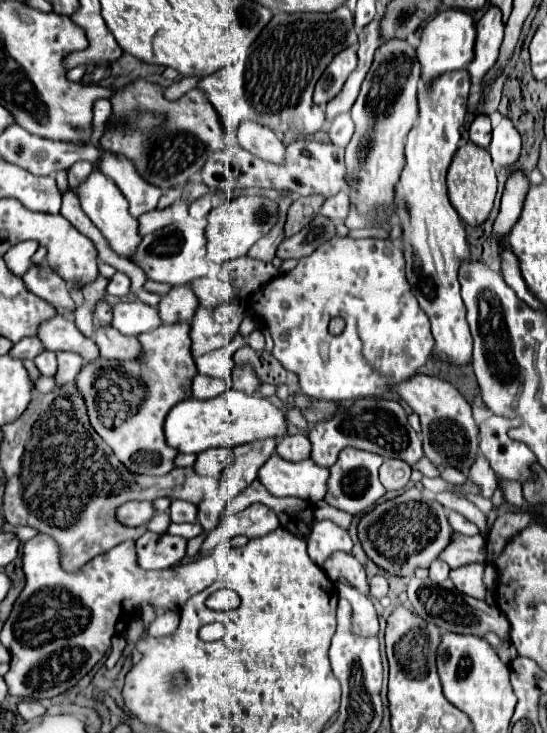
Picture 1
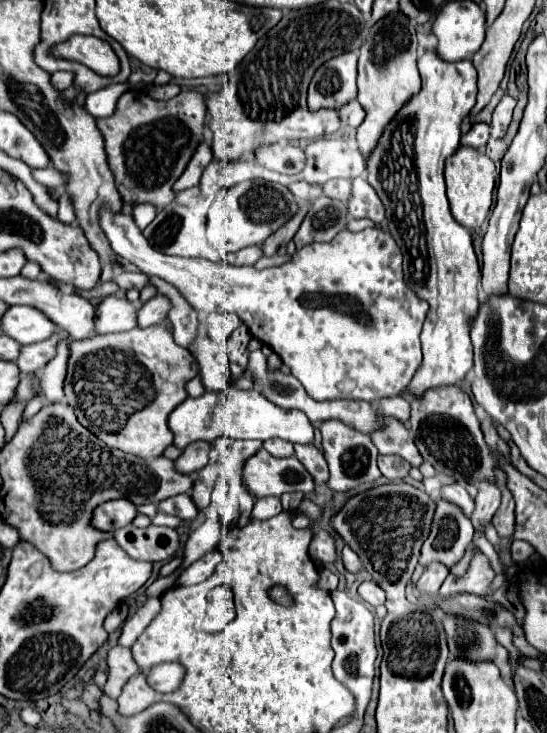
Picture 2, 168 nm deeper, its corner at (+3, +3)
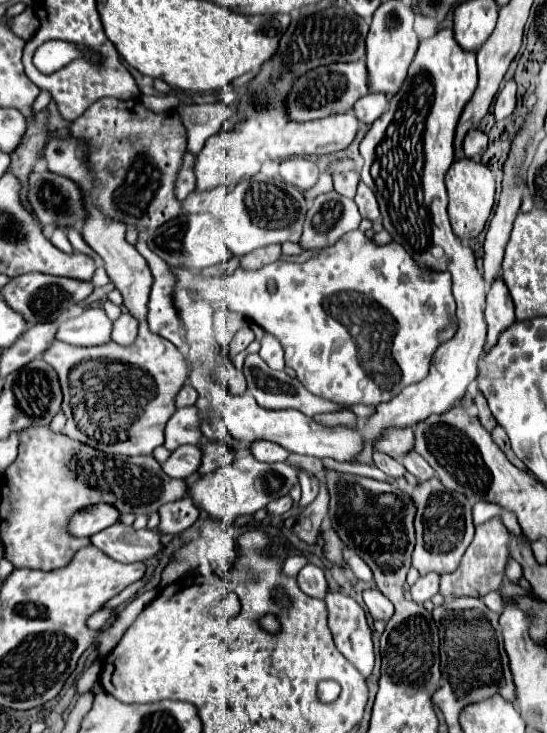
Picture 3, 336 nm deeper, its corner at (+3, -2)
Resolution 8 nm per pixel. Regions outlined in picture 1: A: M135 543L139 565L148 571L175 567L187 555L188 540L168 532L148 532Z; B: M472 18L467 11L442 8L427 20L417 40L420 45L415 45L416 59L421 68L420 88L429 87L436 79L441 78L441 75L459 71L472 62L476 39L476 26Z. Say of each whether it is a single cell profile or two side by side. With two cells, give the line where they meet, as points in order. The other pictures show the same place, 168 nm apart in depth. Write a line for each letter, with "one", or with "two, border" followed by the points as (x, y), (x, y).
A: one
B: one

